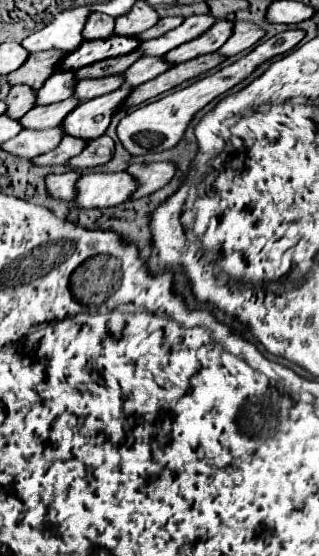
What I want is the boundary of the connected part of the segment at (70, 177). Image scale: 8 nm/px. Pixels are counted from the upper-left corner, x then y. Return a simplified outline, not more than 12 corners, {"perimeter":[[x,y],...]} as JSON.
{"perimeter":[[81,172],[49,174],[47,188],[57,198],[73,200]]}

